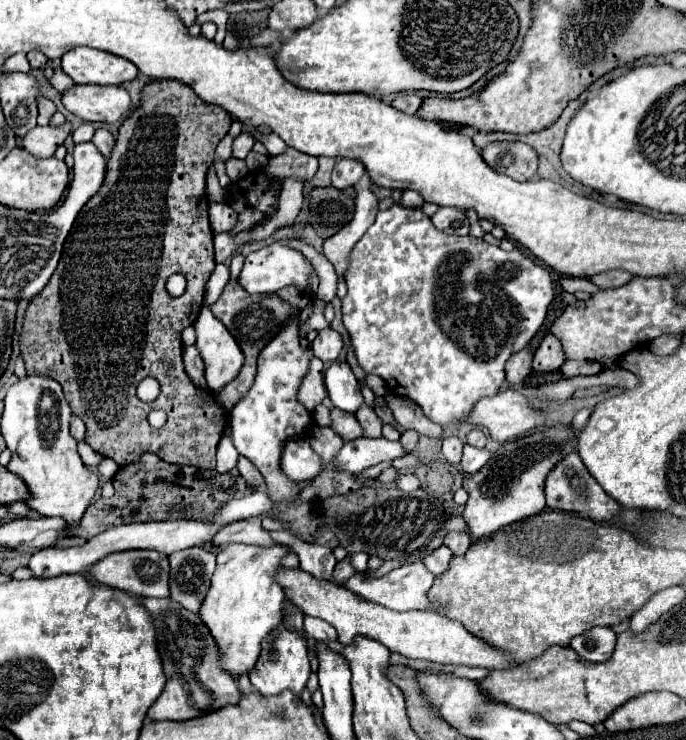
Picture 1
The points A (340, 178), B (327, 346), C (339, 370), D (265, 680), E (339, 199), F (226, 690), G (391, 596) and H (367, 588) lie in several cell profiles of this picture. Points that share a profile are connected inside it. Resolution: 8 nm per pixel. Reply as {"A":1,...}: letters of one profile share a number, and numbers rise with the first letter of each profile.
{"A":1,"B":2,"C":3,"D":4,"E":5,"F":6,"G":7,"H":7}

